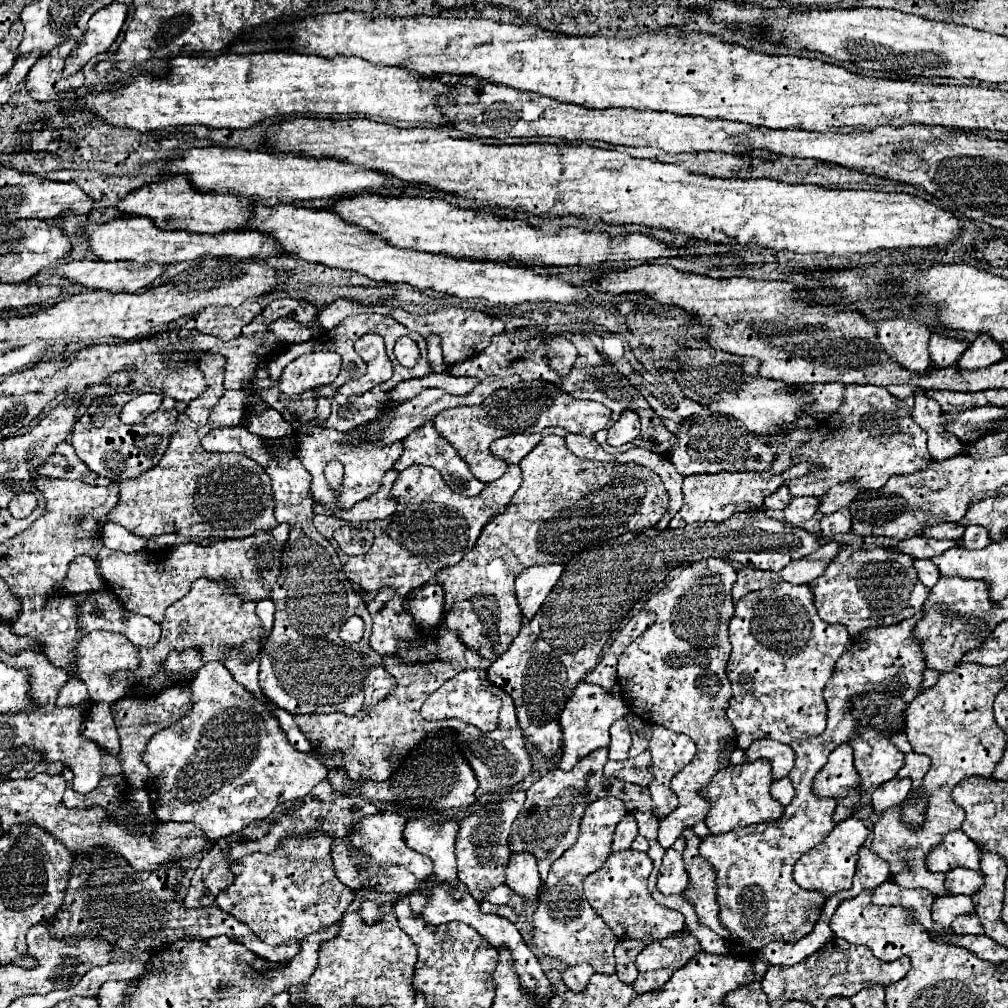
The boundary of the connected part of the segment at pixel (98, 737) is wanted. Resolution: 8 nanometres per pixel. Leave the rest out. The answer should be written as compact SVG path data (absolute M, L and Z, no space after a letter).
M94 704L88 716L88 722L84 724L84 734L92 738L94 742L100 742L108 750L120 750L118 732L112 720L110 704Z

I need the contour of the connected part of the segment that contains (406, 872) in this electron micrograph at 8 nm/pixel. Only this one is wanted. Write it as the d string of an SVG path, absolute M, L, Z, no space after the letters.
M380 812L372 818L364 818L356 830L344 838L334 840L332 844L332 858L336 876L348 888L368 888L378 892L396 892L396 894L410 894L420 880L432 874L432 862L422 854L408 850L404 842L404 826L406 820L396 812Z

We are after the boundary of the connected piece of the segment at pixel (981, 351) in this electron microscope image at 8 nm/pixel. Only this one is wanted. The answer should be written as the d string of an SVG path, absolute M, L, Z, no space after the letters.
M978 336L968 350L960 356L958 360L958 370L982 370L982 368L990 368L992 364L1000 362L1004 358L1002 354L1002 346L992 340L992 338L984 338Z

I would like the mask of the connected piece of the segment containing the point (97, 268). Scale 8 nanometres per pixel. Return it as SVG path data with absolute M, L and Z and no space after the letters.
M80 260L80 262L62 262L56 266L54 274L66 276L76 284L84 284L90 290L108 290L108 292L140 292L148 288L156 278L166 272L166 266L156 262L106 262L106 260Z

